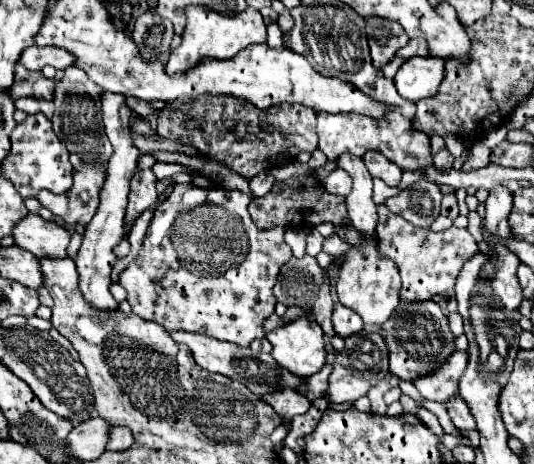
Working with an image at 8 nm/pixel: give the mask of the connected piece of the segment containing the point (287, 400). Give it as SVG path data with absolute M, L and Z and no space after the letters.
M277 390L261 396L261 400L267 402L283 420L291 420L297 414L305 414L311 406L309 400L295 390Z

